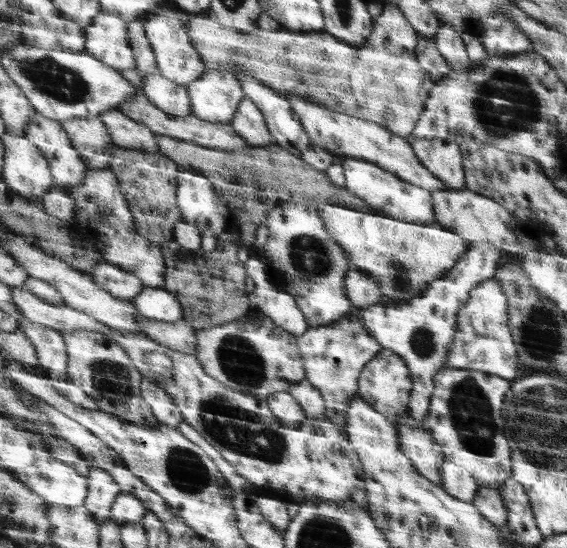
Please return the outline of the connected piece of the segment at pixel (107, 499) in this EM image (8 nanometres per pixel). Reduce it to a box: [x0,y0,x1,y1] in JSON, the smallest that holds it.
[84,466,121,523]

